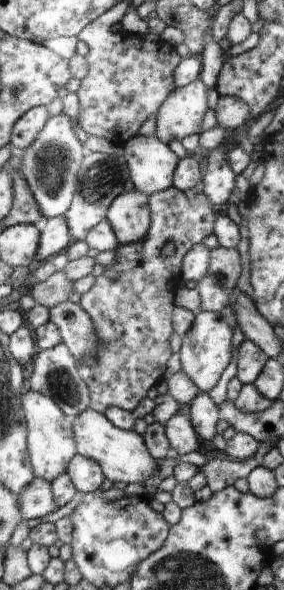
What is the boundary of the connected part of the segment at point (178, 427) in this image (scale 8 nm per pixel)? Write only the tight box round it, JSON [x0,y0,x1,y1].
[164,412,199,455]

